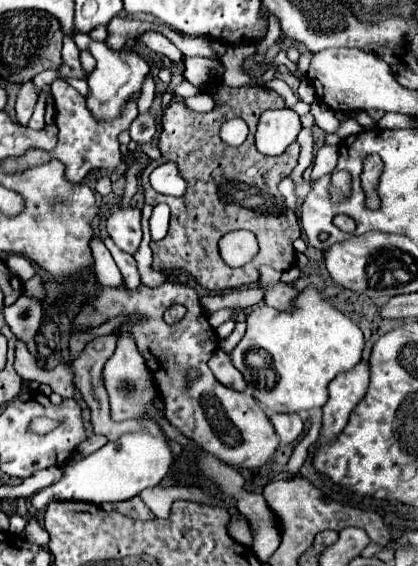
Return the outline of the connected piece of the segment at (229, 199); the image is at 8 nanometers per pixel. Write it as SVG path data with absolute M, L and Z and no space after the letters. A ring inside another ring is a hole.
M223 87L213 89L215 101L223 105L197 115L163 115L163 131L159 135L159 149L163 157L149 163L141 171L141 183L145 191L145 203L157 205L167 203L171 207L169 233L161 241L151 241L153 249L153 269L173 271L183 269L193 279L209 291L225 291L241 285L255 285L259 281L259 267L271 265L273 269L287 271L295 265L293 241L301 237L301 227L297 215L285 207L283 195L277 191L277 185L287 177L299 159L299 143L287 147L279 157L269 157L257 151L253 135L257 121L267 109L283 109L285 101L271 89L265 87ZM241 117L249 125L249 137L239 147L229 147L221 141L219 129L227 119ZM173 161L179 169L179 175L187 181L187 191L181 197L161 195L149 185L149 173L159 165ZM235 229L249 229L259 239L259 253L251 263L243 267L229 267L219 255L219 239Z

